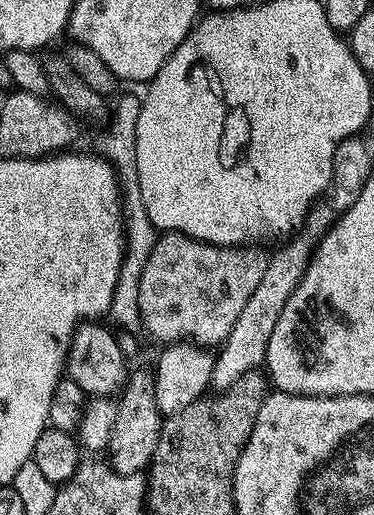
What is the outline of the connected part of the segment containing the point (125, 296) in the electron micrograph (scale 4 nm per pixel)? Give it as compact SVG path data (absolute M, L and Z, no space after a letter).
M126 93L119 97L115 107L113 104L109 118L108 129L98 134L92 141L93 152L104 157L114 165L118 174L118 184L123 198L124 208L124 236L126 239L126 254L122 259L120 279L117 280L116 291L113 293L112 303L109 304L107 320L110 320L124 331L140 333L142 328L142 316L139 309L139 279L140 272L147 263L148 255L158 238L158 230L144 209L144 203L140 196L139 175L136 170L136 123L139 121L141 96L134 93Z

